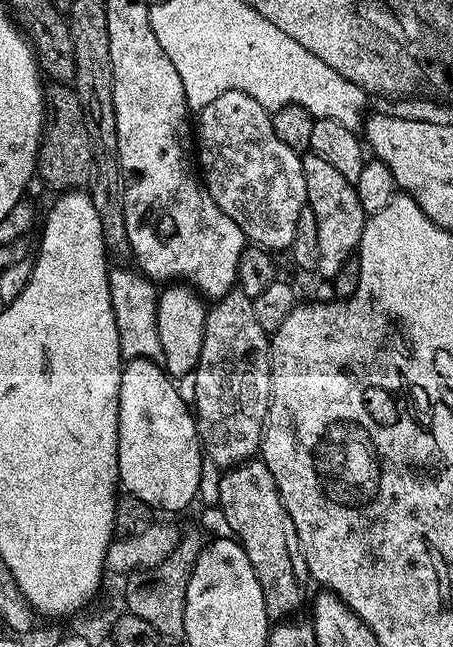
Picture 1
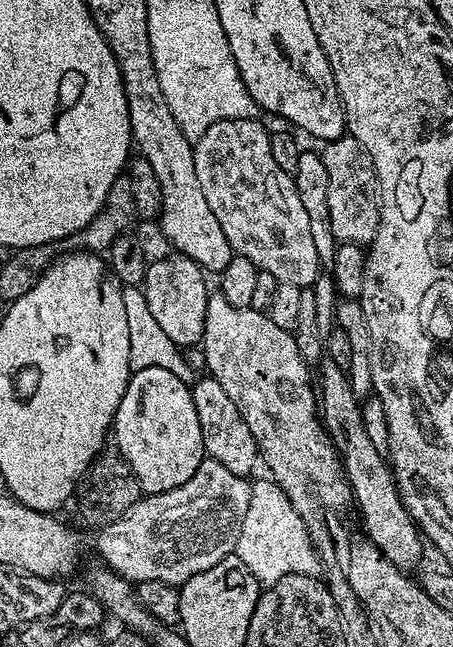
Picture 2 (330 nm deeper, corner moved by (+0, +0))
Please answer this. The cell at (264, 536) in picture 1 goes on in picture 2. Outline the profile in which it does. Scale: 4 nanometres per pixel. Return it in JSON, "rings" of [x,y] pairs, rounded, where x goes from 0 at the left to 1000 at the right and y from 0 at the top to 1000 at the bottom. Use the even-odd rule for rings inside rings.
{"rings":[[[444,580],[422,595],[422,601],[428,634],[437,634],[437,658],[446,658],[453,706],[490,714],[490,720],[499,720],[499,726],[510,726],[517,733],[554,737],[556,722],[570,717],[570,694],[561,671],[552,671],[552,658],[543,658],[543,646],[525,640],[525,628],[517,628],[514,618],[499,611],[499,603],[481,597],[470,581]]]}

